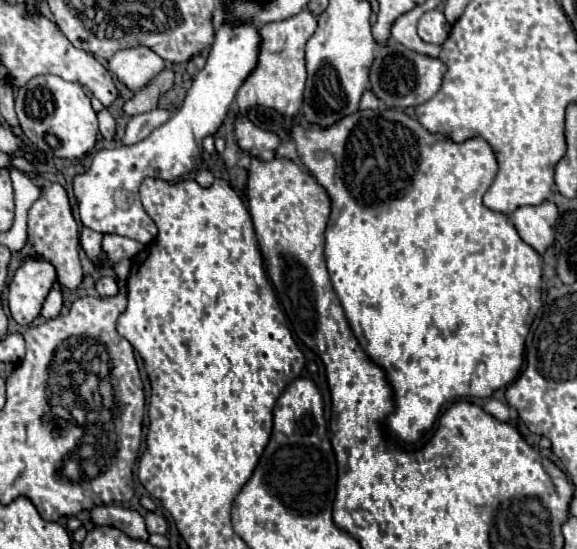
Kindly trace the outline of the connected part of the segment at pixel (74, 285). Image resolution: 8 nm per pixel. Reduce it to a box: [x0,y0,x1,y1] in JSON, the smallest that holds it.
[28,183,84,291]

